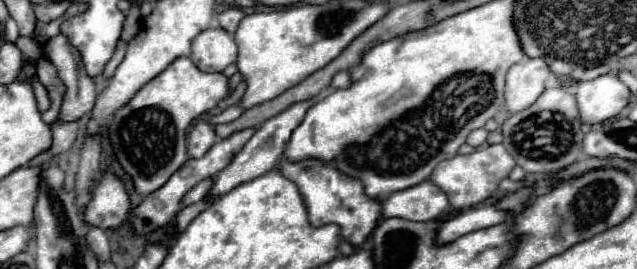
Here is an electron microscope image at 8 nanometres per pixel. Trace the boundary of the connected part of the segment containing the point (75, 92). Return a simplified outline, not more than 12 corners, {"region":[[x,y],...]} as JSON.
{"region":[[63,34],[45,44],[65,96],[59,118],[83,118],[97,100],[77,48]]}

